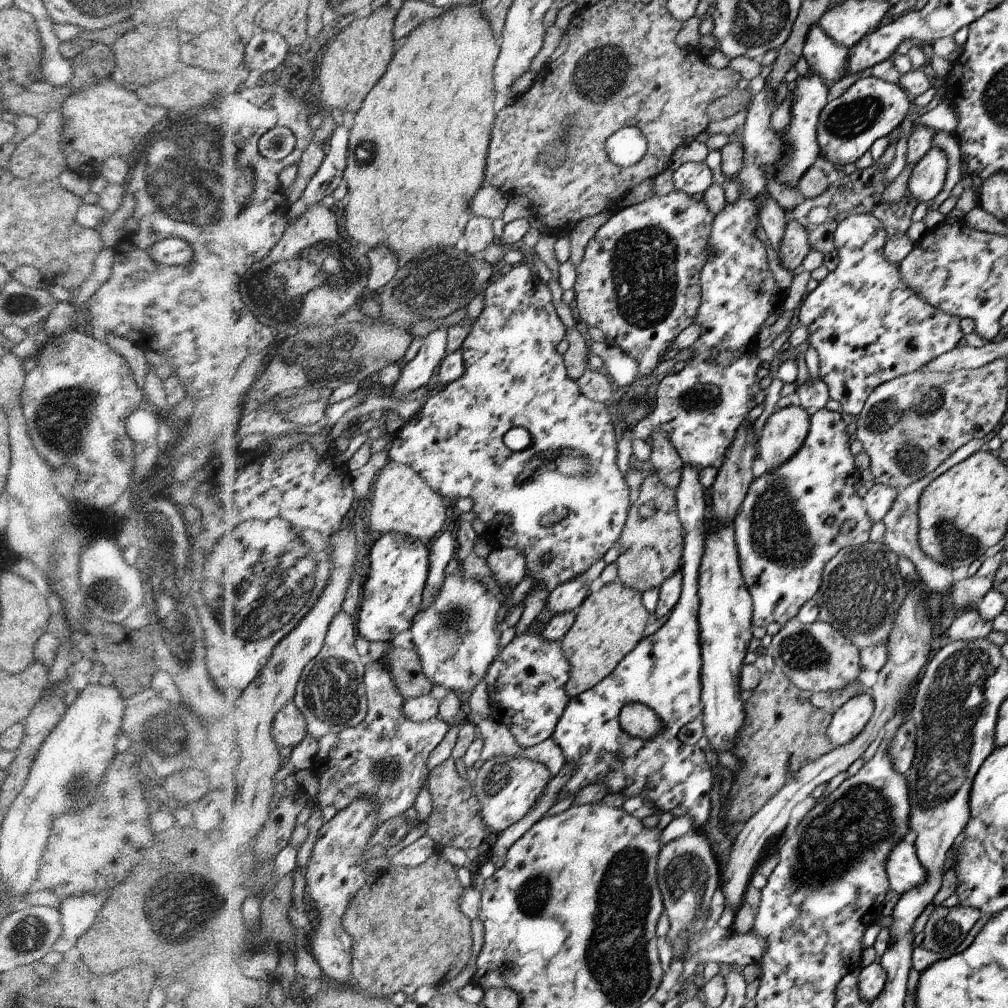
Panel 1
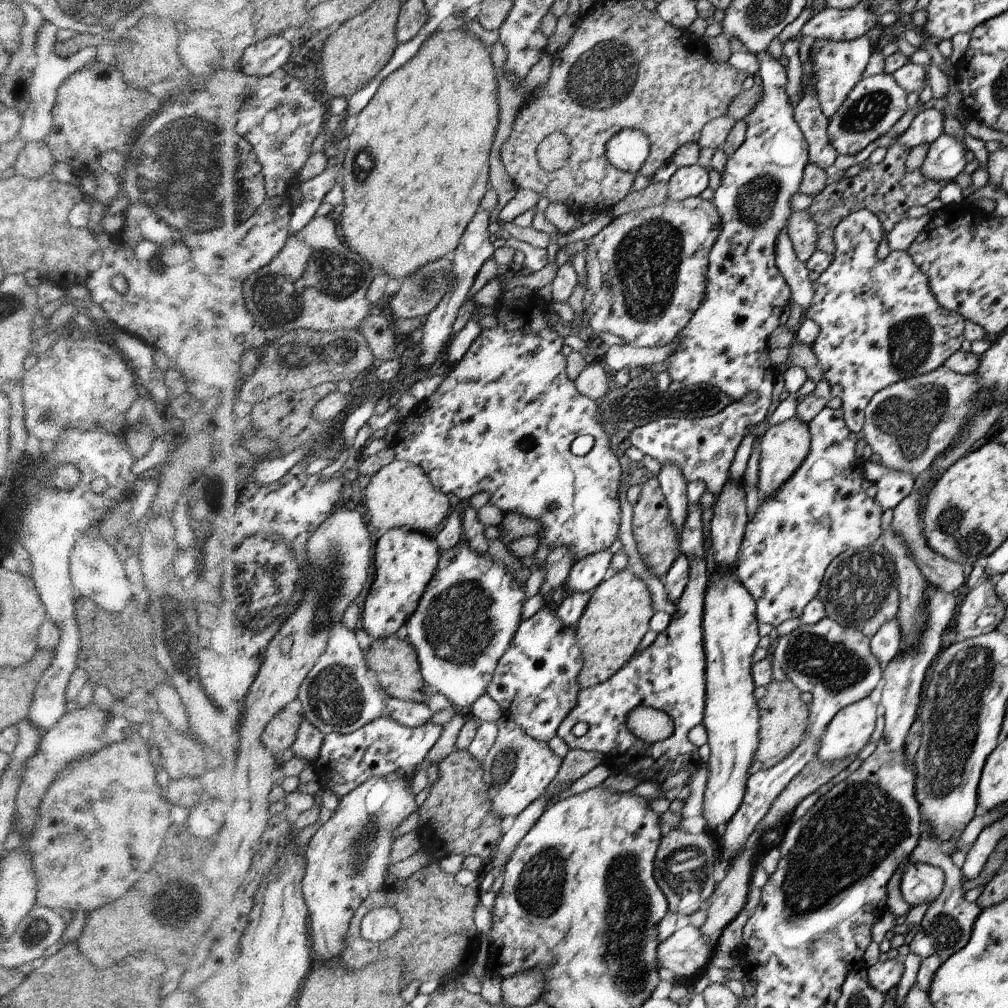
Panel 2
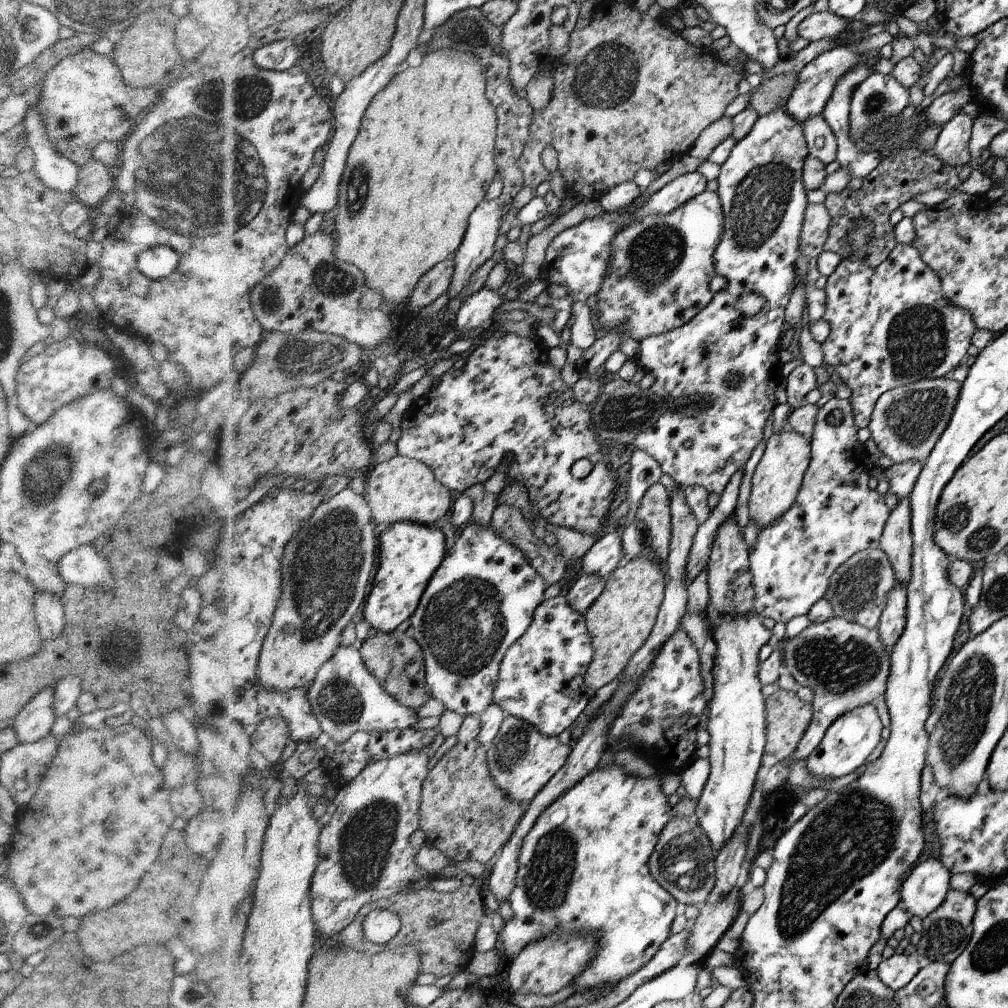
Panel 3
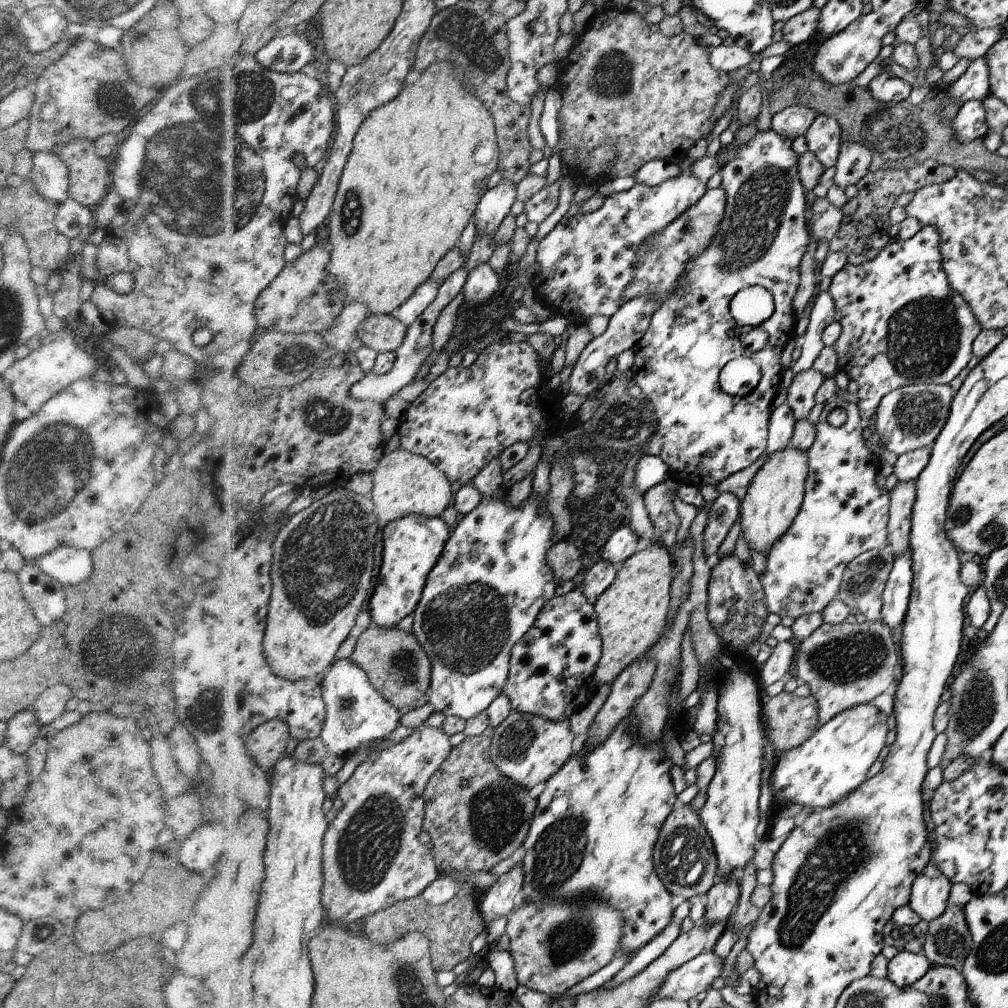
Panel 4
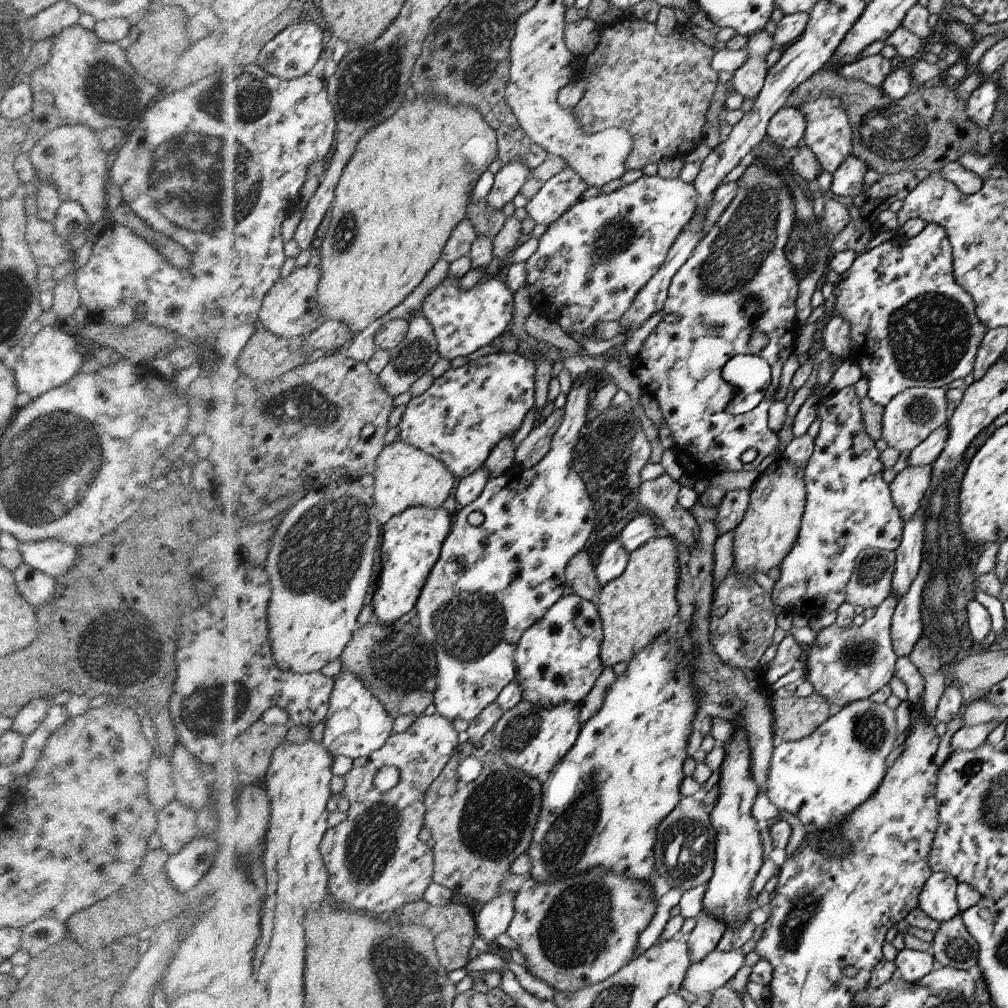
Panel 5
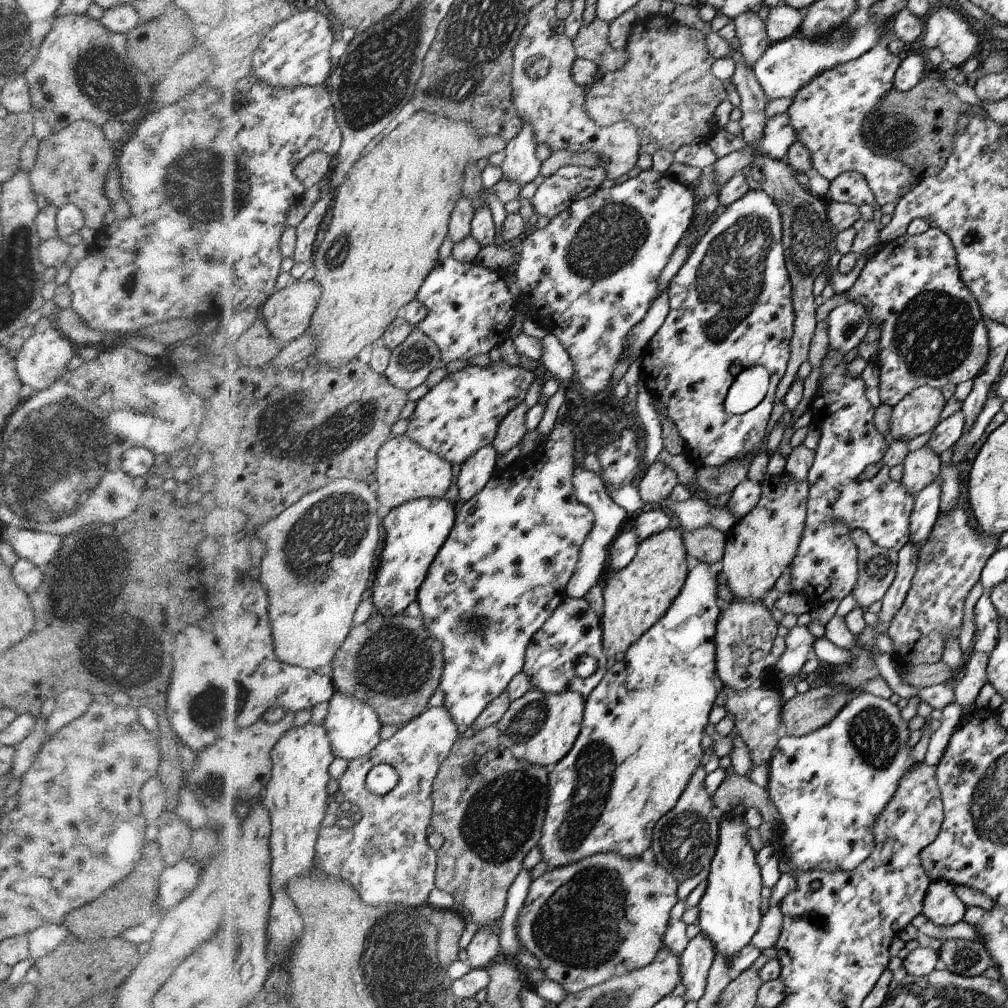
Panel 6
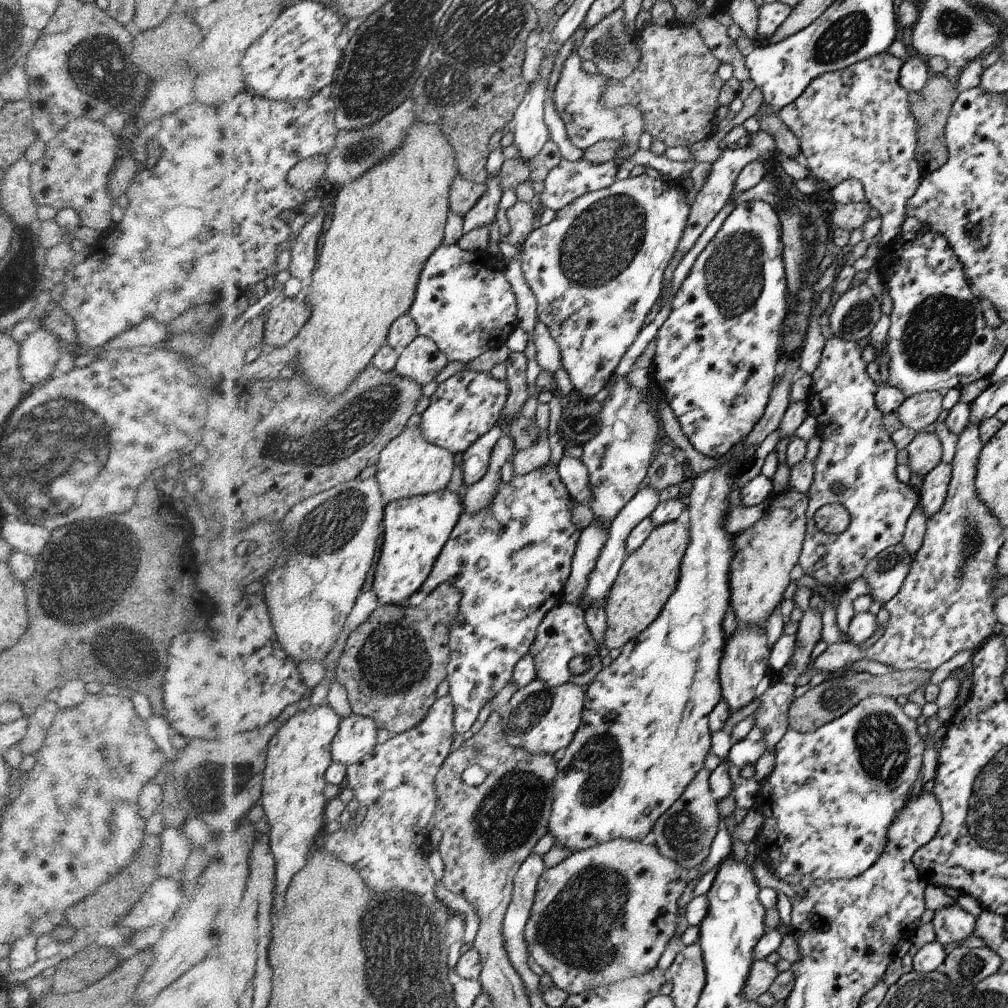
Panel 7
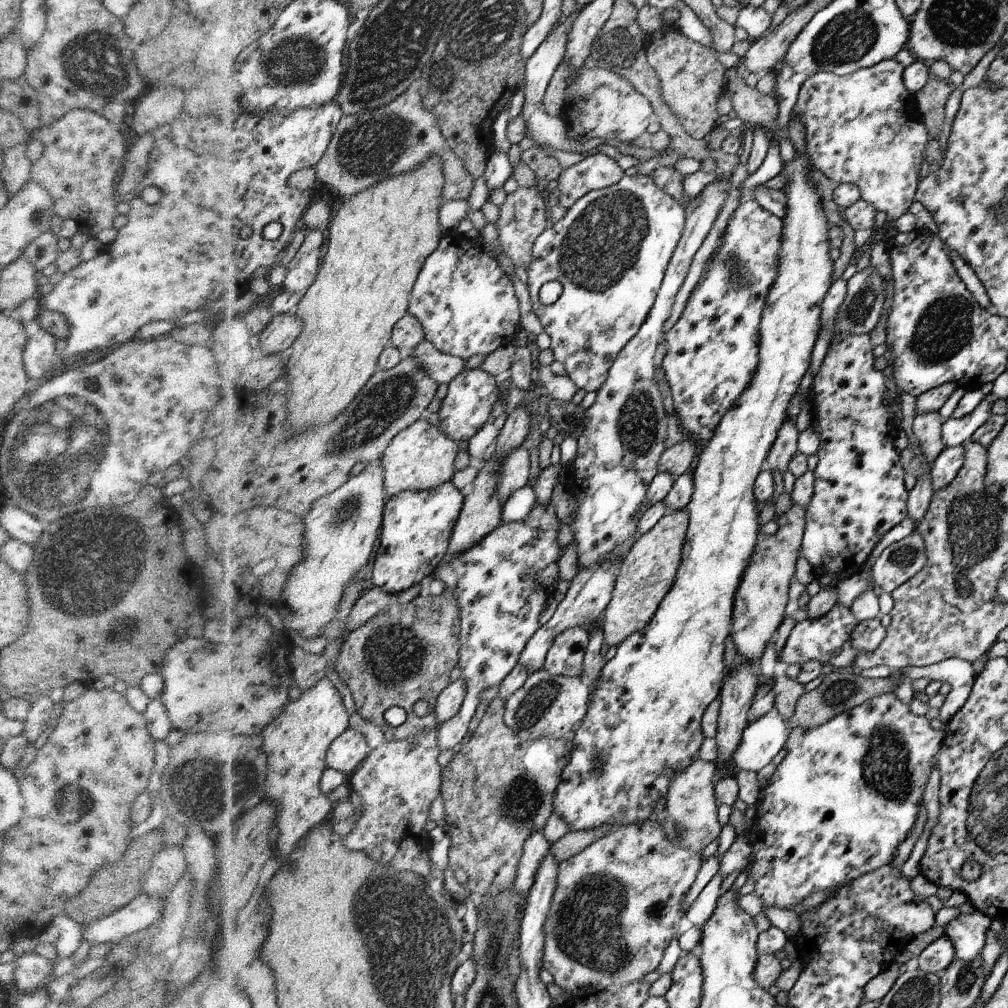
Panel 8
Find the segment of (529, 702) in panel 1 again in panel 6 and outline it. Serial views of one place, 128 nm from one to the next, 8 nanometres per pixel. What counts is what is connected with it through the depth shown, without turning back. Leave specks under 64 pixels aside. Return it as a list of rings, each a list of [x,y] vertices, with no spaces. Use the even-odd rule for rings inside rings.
[[[566,597],[527,647],[523,671],[530,678],[532,688],[540,689],[540,692],[553,695],[579,692],[582,696],[590,696],[607,674],[606,659],[602,619],[599,614],[586,599]],[[582,655],[593,656],[597,661],[596,670],[588,678],[576,674],[576,664]]]

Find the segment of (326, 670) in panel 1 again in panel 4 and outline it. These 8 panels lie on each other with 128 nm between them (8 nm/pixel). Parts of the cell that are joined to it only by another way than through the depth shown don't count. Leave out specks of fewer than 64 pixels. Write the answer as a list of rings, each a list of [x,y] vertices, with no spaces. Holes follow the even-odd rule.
[[[351,657],[340,658],[325,673],[323,693],[328,703],[328,716],[323,730],[323,739],[330,752],[341,757],[350,757],[361,747],[368,746],[376,740],[388,738],[394,730],[398,730],[403,713],[400,708],[378,688],[376,688],[368,672]]]

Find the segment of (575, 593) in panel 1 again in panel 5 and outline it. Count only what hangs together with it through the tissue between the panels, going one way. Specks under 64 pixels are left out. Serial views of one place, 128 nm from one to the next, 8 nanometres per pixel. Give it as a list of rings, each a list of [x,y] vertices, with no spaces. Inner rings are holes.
[[[649,513],[638,514],[638,517],[631,519],[624,526],[617,539],[622,542],[624,550],[628,550],[628,554],[646,544],[647,540],[657,536],[657,520]]]

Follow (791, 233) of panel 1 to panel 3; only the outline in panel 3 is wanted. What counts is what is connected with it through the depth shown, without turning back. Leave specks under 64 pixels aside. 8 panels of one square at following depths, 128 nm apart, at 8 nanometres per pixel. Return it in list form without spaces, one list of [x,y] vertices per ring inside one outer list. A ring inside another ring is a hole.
[[[824,203],[808,205],[800,232],[800,257],[811,259],[819,256],[828,238],[830,220]]]

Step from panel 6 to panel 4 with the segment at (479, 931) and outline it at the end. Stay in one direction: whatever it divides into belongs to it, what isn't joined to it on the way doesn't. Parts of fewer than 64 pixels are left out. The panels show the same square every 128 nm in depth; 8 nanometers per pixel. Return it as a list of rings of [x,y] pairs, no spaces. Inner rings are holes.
[[[521,848],[511,856],[511,860],[516,864],[498,877],[484,900],[479,903],[480,914],[486,926],[502,916],[508,916],[519,905],[519,893],[523,884],[522,854],[524,851]]]

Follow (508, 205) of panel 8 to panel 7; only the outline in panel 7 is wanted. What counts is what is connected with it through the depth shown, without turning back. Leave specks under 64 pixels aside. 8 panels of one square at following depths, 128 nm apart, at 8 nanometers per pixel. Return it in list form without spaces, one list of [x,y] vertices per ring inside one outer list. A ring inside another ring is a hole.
[[[517,201],[506,211],[510,232],[501,240],[512,246],[522,246],[526,242],[538,221],[538,216],[534,216],[532,207],[528,202]]]

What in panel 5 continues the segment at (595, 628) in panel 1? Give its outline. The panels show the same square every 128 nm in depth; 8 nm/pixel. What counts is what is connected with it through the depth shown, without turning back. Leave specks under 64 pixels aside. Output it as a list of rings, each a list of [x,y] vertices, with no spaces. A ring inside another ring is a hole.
[[[663,533],[652,542],[640,546],[629,554],[626,570],[618,578],[608,582],[598,597],[599,618],[603,621],[602,659],[603,668],[613,667],[618,662],[630,662],[648,644],[652,644],[670,628],[678,618],[678,552],[670,535]]]

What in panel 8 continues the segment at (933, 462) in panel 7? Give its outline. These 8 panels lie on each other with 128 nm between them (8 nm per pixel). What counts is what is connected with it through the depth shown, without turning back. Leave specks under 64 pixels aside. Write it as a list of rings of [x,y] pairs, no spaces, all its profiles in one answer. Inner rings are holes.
[[[916,414],[912,424],[912,432],[921,451],[924,462],[932,463],[945,449],[941,438],[940,414]]]

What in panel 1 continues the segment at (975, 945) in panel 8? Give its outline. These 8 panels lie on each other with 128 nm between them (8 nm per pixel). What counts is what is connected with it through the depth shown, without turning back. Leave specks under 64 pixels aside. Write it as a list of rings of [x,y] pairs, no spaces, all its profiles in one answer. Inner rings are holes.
[[[905,840],[891,853],[887,861],[887,876],[890,890],[904,894],[928,879],[927,869],[920,864],[918,850]]]

